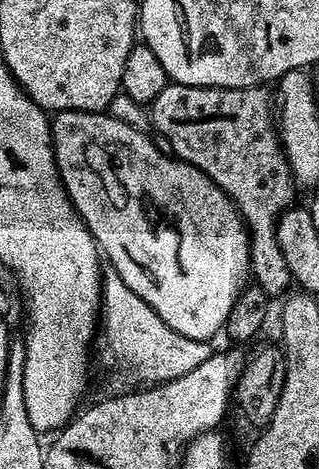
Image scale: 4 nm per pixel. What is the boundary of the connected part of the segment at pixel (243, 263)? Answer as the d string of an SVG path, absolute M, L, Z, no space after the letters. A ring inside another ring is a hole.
M58 111L51 116L50 122L52 124L52 152L56 158L56 168L60 174L60 179L62 182L64 182L64 192L70 197L72 208L80 214L80 220L90 229L92 238L95 239L97 247L100 248L103 258L106 260L107 266L116 269L118 276L122 277L122 281L125 283L126 287L132 289L134 293L138 295L138 297L142 297L142 299L146 301L148 305L150 305L150 308L154 309L154 312L158 313L162 321L164 321L166 325L170 327L170 329L174 329L175 333L180 333L183 335L183 337L188 338L209 341L215 340L215 335L217 334L219 336L221 332L223 332L226 317L230 317L230 309L234 309L234 301L238 301L240 292L244 290L250 279L250 249L248 248L248 229L244 226L244 218L242 218L240 215L240 211L234 204L232 204L232 199L227 195L227 193L224 192L224 190L222 190L221 187L216 185L214 181L210 181L210 177L206 173L202 173L194 165L183 163L180 159L177 159L169 154L167 150L161 149L161 151L159 151L159 149L156 148L155 143L157 140L153 138L151 134L140 131L137 129L137 127L126 125L126 121L116 119L113 115L109 115L107 113L97 113L95 111Z

